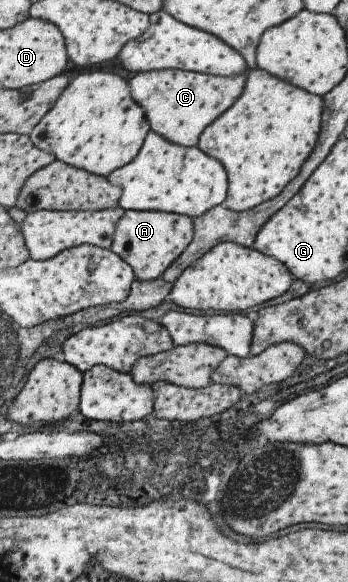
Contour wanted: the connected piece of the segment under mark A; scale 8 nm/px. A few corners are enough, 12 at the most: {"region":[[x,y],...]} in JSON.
{"region":[[128,210],[110,249],[152,281],[179,258],[194,219]]}

